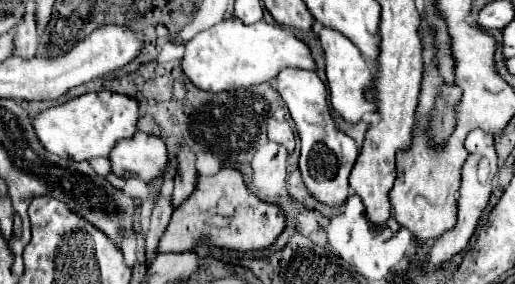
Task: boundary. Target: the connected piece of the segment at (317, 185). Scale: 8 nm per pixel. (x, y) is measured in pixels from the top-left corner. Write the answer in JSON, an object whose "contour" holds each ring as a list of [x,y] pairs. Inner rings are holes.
{"contour":[[[282,69],[278,73],[276,91],[286,101],[288,111],[296,123],[298,137],[300,137],[300,173],[304,179],[306,189],[314,199],[328,207],[338,207],[348,199],[348,175],[358,159],[358,149],[354,141],[338,131],[334,125],[334,119],[328,109],[326,101],[326,87],[318,79],[314,71],[302,71],[302,69]]]}

